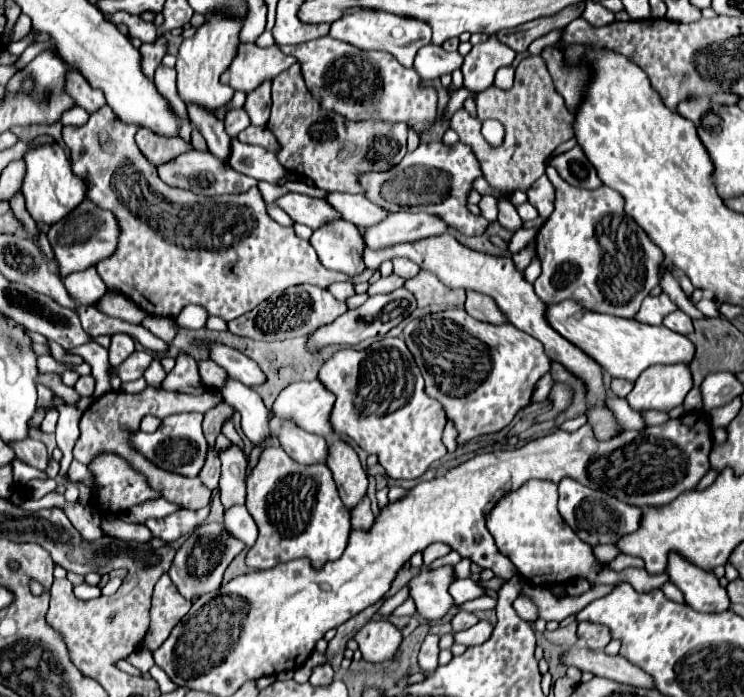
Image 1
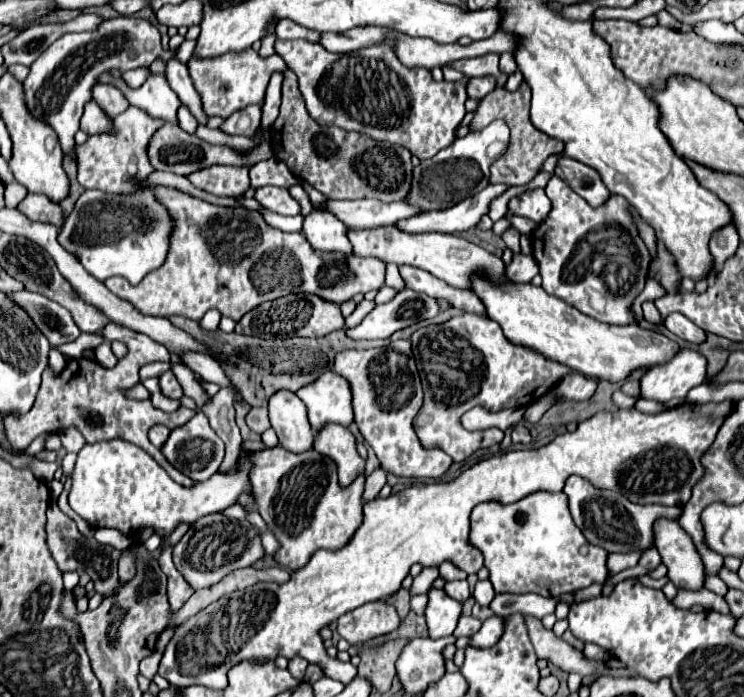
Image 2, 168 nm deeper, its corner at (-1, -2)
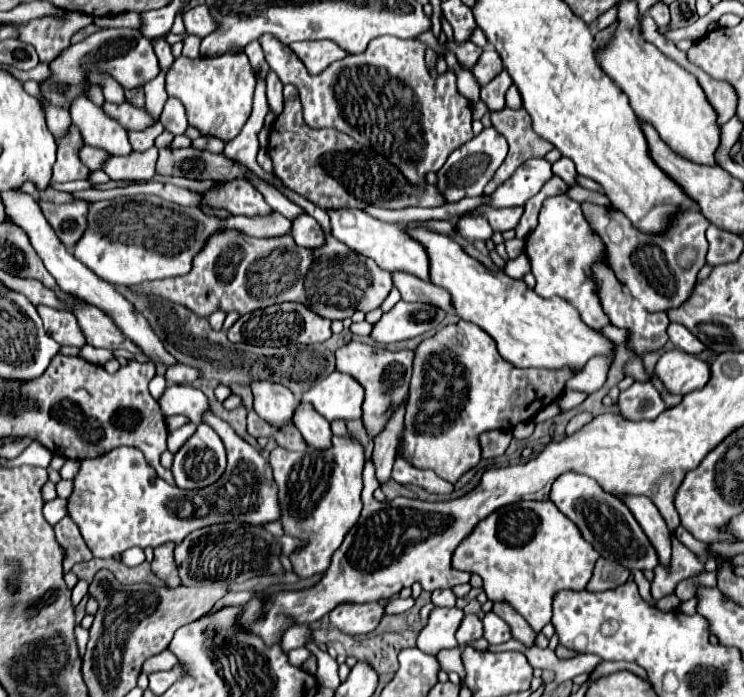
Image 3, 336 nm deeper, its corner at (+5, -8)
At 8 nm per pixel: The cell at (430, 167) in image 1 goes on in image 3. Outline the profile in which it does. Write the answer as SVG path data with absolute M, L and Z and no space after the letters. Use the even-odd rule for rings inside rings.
M484 129L480 135L476 135L474 139L470 139L468 143L464 143L462 147L458 147L446 161L446 165L438 171L438 189L446 195L446 199L452 201L460 201L464 197L476 197L482 195L486 183L492 179L492 175L496 173L496 169L504 163L508 155L508 143L506 139L494 129Z

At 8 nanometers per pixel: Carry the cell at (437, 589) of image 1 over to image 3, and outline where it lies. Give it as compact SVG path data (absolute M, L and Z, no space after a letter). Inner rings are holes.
M456 607L434 609L430 613L428 625L418 635L418 649L428 655L436 655L442 649L458 647L458 641L454 635L462 619L464 619L464 613Z

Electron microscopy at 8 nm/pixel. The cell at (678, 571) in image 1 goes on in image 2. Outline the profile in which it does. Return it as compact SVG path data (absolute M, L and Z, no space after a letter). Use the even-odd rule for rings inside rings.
M658 519L654 523L654 533L654 545L662 557L662 563L668 567L668 579L678 589L702 589L706 571L690 535L686 535L686 531L670 519Z

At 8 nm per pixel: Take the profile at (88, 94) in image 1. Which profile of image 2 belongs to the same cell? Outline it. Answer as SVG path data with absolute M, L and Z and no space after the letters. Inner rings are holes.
M94 85L92 87L92 99L106 111L106 115L116 117L120 115L126 107L128 101L126 97L120 93L120 89L116 89L114 85Z

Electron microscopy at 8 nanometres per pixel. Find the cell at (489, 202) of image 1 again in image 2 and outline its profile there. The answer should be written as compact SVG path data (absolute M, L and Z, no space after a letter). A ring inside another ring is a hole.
M506 211L506 215L504 215L510 223L512 223L512 227L516 227L520 233L532 233L534 231L534 227L536 227L536 223L532 221L532 219L526 219L526 217L520 217L520 215L514 215L512 211Z

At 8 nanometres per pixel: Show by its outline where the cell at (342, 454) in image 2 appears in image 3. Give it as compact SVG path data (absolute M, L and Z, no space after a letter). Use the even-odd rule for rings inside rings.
M300 403L296 407L294 425L298 427L298 431L302 433L302 437L306 439L306 443L310 447L328 449L332 445L330 423L324 417L320 417L320 413L316 413L316 409L312 409L312 405L302 405Z

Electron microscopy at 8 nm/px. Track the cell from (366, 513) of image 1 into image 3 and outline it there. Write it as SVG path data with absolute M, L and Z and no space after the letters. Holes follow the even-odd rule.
M404 407L396 409L390 419L386 429L382 429L376 437L374 437L374 465L376 465L376 477L380 479L380 483L386 483L390 479L390 471L396 459L396 447L400 441L400 433L402 433L402 425L404 425Z

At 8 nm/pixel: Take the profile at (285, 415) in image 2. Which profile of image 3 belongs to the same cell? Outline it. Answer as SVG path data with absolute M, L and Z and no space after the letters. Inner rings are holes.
M252 381L254 411L274 427L284 427L292 421L298 405L292 391L276 381Z

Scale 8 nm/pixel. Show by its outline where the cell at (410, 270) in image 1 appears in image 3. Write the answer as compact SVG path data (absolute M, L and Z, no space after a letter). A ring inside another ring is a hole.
M392 273L392 281L394 287L400 291L404 301L420 301L420 303L432 303L432 305L440 305L444 311L452 311L452 303L450 303L450 295L446 289L436 287L428 281L418 279L416 275L410 273Z

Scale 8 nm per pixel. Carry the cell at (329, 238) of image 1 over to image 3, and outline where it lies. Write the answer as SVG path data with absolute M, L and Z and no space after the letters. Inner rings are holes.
M300 213L294 221L292 221L292 231L290 235L294 237L294 241L300 247L308 247L308 249L316 249L320 245L324 245L324 231L318 225L316 219L312 219L306 213Z

